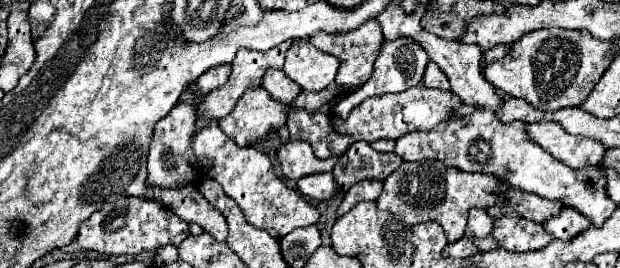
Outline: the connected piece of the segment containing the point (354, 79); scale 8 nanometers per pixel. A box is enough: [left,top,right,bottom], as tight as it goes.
[309,22,383,88]

